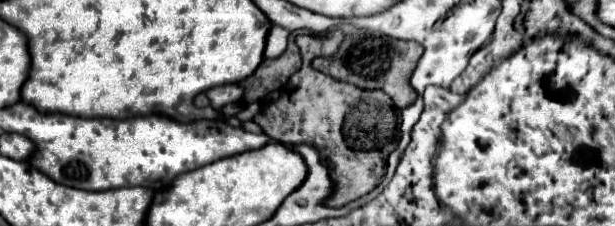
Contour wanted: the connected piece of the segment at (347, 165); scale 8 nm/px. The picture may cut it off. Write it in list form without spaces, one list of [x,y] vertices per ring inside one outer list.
[[[303,59],[303,67],[287,81],[275,101],[267,101],[253,119],[265,135],[283,145],[311,145],[319,151],[321,163],[329,169],[333,193],[325,199],[327,207],[343,207],[369,191],[373,191],[387,169],[387,157],[401,139],[399,113],[391,97],[383,91],[365,91],[351,83],[335,81],[311,67],[311,59]]]

